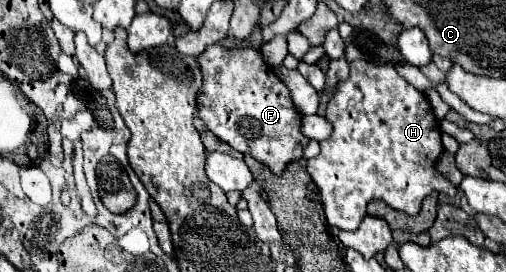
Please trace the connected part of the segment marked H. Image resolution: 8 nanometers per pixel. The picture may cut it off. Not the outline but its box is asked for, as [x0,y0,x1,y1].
[308,61,456,231]

